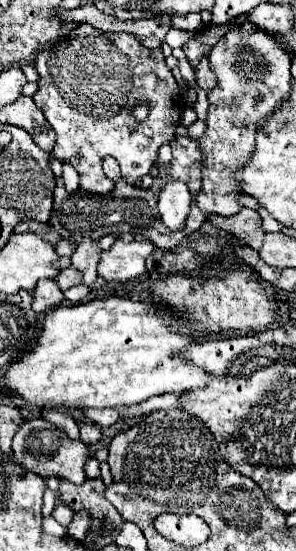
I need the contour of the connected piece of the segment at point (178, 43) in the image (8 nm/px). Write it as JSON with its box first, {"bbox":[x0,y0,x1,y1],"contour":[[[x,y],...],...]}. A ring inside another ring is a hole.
{"bbox":[165,30,195,48],"contour":[[[169,30],[167,32],[167,38],[165,38],[165,42],[171,46],[171,48],[181,48],[189,38],[193,38],[195,36],[195,32],[183,32],[183,30]]]}

